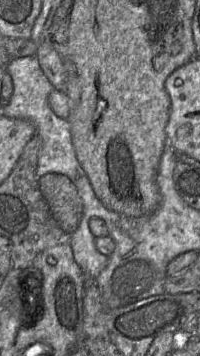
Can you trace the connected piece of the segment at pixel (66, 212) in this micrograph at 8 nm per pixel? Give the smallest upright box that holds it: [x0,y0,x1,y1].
[39,172,84,236]

